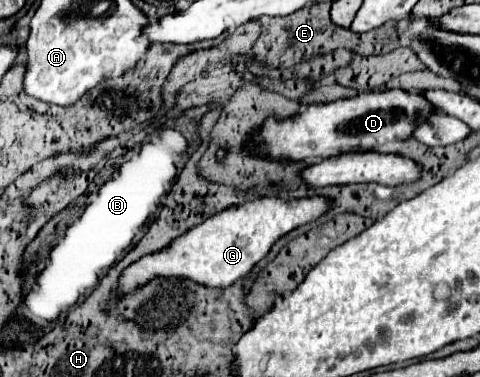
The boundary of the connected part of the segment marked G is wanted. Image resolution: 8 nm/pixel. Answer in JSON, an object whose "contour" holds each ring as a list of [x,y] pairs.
{"contour":[[[321,195],[303,197],[303,199],[295,199],[295,197],[245,199],[243,203],[231,205],[207,217],[203,223],[175,237],[163,249],[133,261],[119,275],[117,295],[123,297],[127,293],[133,293],[135,289],[145,287],[153,279],[171,279],[171,277],[183,277],[207,289],[227,289],[235,281],[247,277],[253,271],[253,267],[269,255],[277,239],[285,237],[287,233],[291,233],[293,229],[305,223],[317,221],[321,215],[325,215],[325,211],[331,205],[333,199]]]}

